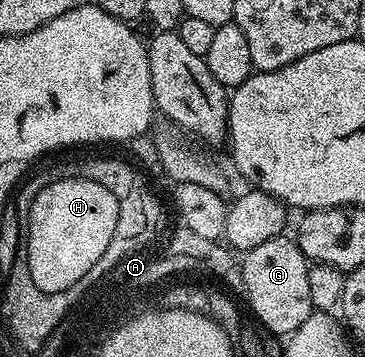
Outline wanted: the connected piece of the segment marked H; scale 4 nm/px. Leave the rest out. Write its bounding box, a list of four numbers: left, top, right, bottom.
[25,174,116,292]

